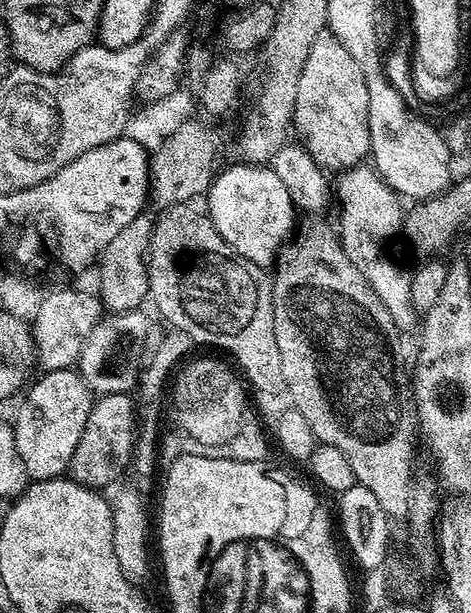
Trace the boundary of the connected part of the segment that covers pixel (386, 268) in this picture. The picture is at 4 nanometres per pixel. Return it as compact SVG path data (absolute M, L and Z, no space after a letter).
M372 165L350 166L342 169L337 176L335 202L341 205L339 237L343 252L347 252L347 260L351 260L351 264L355 264L355 268L359 268L363 276L367 276L371 288L375 288L375 296L379 296L379 300L383 300L383 305L387 307L387 312L391 312L391 320L395 320L398 331L416 331L419 326L419 311L413 306L410 271L405 271L389 255L393 237L402 233L402 199L381 179Z

